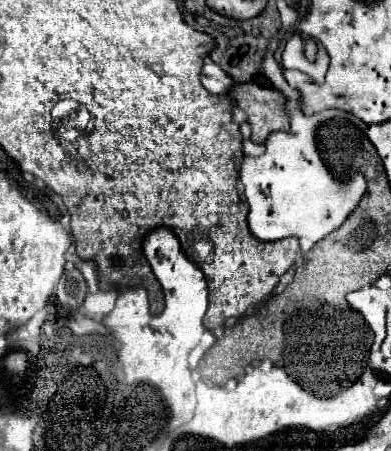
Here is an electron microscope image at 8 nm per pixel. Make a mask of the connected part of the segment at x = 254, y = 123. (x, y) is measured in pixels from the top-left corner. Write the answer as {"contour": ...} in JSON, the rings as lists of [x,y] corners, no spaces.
{"contour":[[[255,82],[233,84],[227,94],[245,114],[251,126],[251,140],[261,144],[267,134],[275,130],[289,130],[287,116],[283,112],[285,98],[279,90],[257,86]]]}

